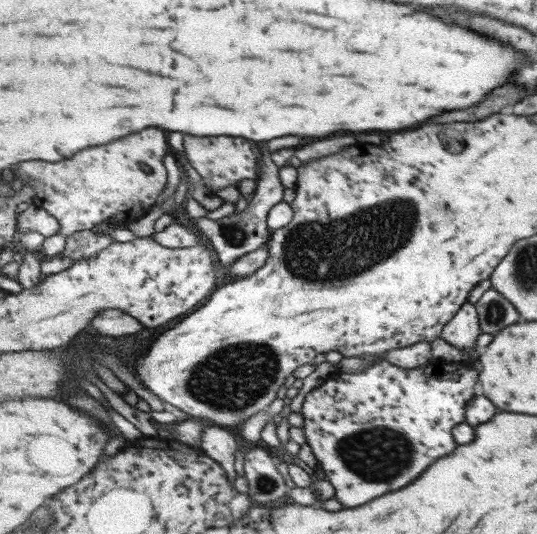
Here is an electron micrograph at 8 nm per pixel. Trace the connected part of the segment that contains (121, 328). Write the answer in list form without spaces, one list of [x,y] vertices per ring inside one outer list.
[[[111,309],[97,315],[90,326],[107,336],[129,336],[141,332],[144,324],[122,310]]]

